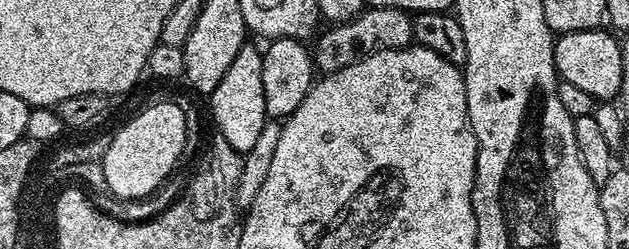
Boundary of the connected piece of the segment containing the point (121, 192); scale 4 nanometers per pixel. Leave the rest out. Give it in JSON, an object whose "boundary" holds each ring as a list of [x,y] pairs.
{"boundary":[[[175,102],[153,104],[143,109],[114,134],[101,160],[106,186],[125,200],[151,195],[172,174],[177,159],[182,159],[184,144],[184,114]]]}

